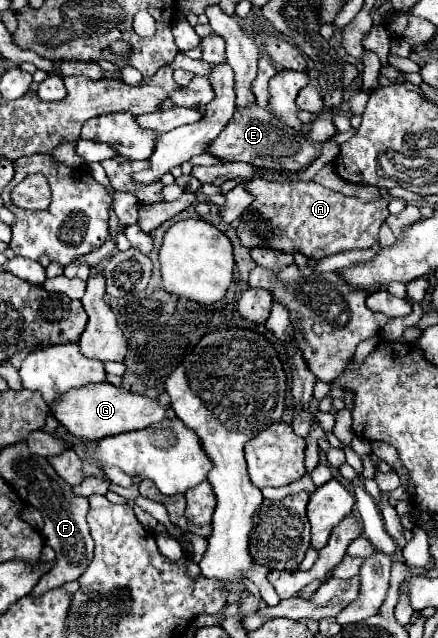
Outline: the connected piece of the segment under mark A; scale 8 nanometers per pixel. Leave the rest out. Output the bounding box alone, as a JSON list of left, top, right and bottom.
[236,179,388,259]

